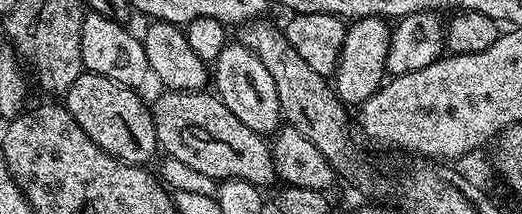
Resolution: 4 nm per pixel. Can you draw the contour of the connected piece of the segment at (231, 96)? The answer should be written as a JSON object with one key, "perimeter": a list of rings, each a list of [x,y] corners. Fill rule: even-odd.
{"perimeter":[[[237,41],[228,42],[227,47],[221,49],[221,57],[215,59],[213,91],[229,109],[229,113],[233,113],[233,117],[241,121],[241,125],[249,125],[249,129],[264,137],[279,130],[281,116],[277,85],[273,85],[273,77],[269,74],[269,69],[265,69],[265,65],[261,65],[259,58]]]}

